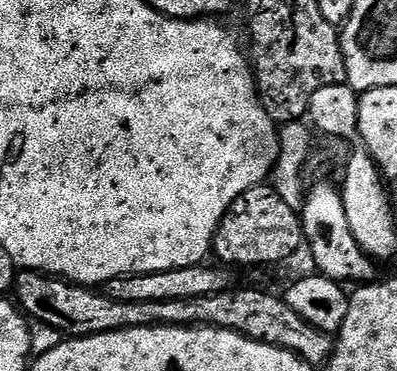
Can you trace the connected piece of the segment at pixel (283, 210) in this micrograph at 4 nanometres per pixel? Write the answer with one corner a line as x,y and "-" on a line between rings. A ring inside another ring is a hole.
267,184
253,187
249,192
242,194
227,210
227,215
223,217
223,223
215,233
213,243
214,257
219,257
220,263
236,262
239,266
271,266
274,262
283,262
286,258
293,257
299,249
301,251
304,249
303,223
296,207
290,201
287,203
277,191
270,190
269,187
270,185

